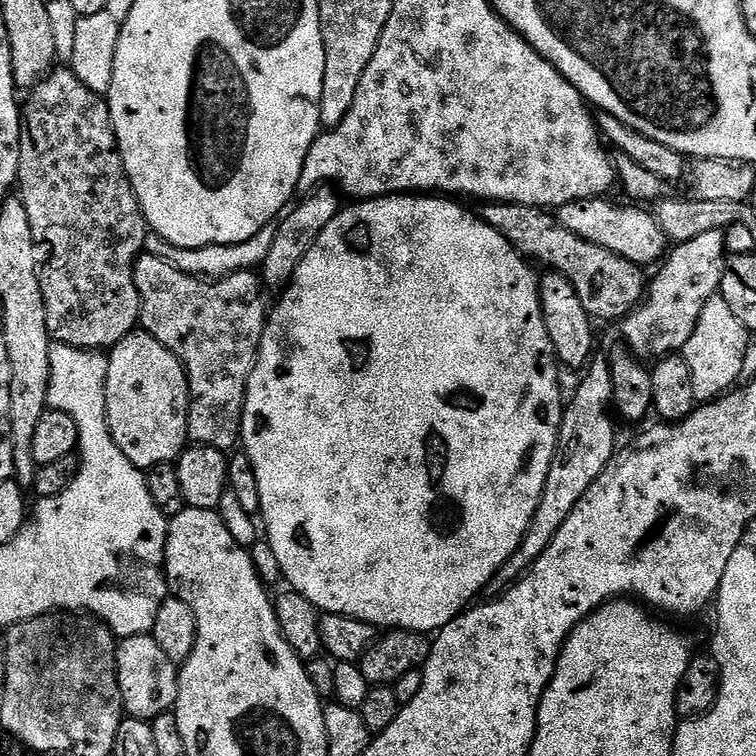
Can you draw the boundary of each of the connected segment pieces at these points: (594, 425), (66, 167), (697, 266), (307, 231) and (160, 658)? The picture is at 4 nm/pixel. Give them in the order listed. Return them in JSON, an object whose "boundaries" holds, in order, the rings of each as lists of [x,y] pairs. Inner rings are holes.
{"boundaries":[[[[593,359],[584,374],[584,381],[577,386],[576,393],[565,403],[556,453],[550,462],[550,474],[546,474],[546,486],[538,502],[538,510],[534,510],[532,525],[528,527],[528,532],[516,553],[500,567],[498,574],[494,574],[494,578],[488,584],[486,592],[489,597],[496,598],[507,592],[531,568],[535,560],[546,550],[554,534],[562,530],[562,522],[570,518],[574,506],[578,506],[586,490],[594,486],[602,470],[606,470],[606,466],[618,451],[617,421],[614,419],[612,407],[612,375],[608,369],[607,359]]],[[[60,67],[49,72],[29,95],[33,96],[28,108],[26,104],[26,118],[20,121],[16,184],[30,218],[32,241],[39,255],[48,259],[38,271],[49,337],[55,343],[75,348],[111,350],[122,338],[137,331],[140,324],[140,295],[132,266],[144,252],[150,229],[120,157],[107,99],[82,86],[71,67]]],[[[721,230],[705,232],[692,240],[677,243],[669,251],[653,282],[651,279],[639,308],[619,323],[623,343],[634,356],[644,362],[655,362],[684,348],[697,328],[706,302],[720,289],[727,256]]],[[[332,186],[317,187],[307,193],[303,199],[304,201],[300,205],[297,203],[291,210],[285,211],[282,219],[276,224],[274,242],[266,254],[264,263],[258,269],[258,275],[263,280],[265,289],[283,290],[287,288],[289,282],[292,281],[292,275],[298,262],[302,262],[302,258],[306,258],[306,250],[310,250],[310,246],[318,238],[318,234],[322,234],[322,230],[326,230],[326,226],[330,226],[330,222],[342,207],[341,197],[338,195],[337,189]]],[[[150,634],[126,636],[119,641],[116,649],[116,677],[124,711],[131,719],[151,722],[162,713],[175,709],[180,685],[178,666],[170,658],[166,658],[162,646],[158,646],[158,642]]]]}

